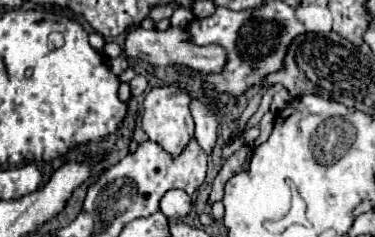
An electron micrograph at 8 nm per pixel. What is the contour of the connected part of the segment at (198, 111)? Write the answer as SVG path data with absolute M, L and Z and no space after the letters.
M194 100L194 104L190 106L192 108L192 116L194 116L194 122L196 122L196 142L200 144L200 148L210 156L212 154L212 148L216 144L216 128L218 128L218 120L216 116L212 116L206 108L204 102L200 100Z

